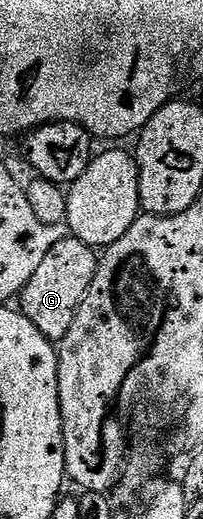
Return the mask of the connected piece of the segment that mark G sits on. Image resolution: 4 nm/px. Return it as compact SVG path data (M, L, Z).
M67 237L66 240L55 242L50 251L50 256L40 265L36 271L36 277L26 286L25 291L20 296L20 311L30 319L32 325L36 327L51 341L62 339L74 327L74 318L78 315L78 310L82 307L82 302L86 299L86 294L90 291L90 286L99 278L98 259L95 248L86 243L81 243L79 239Z

